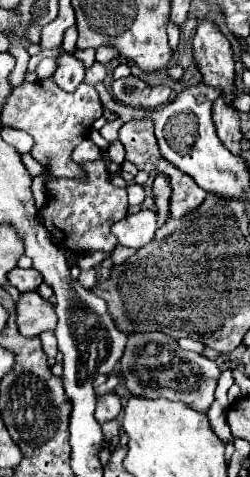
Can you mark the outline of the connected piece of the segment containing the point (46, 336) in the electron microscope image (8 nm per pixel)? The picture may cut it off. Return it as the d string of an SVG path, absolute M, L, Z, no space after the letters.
M53 331L41 333L41 343L43 343L43 351L47 355L57 355L57 339L55 339Z

